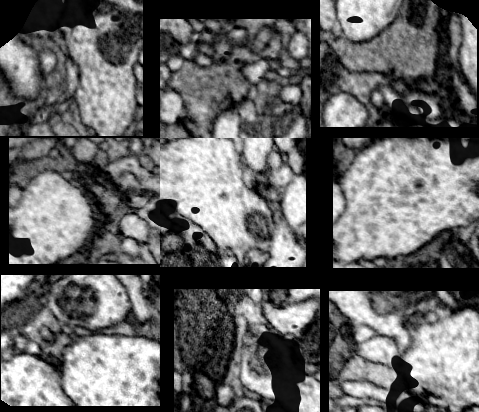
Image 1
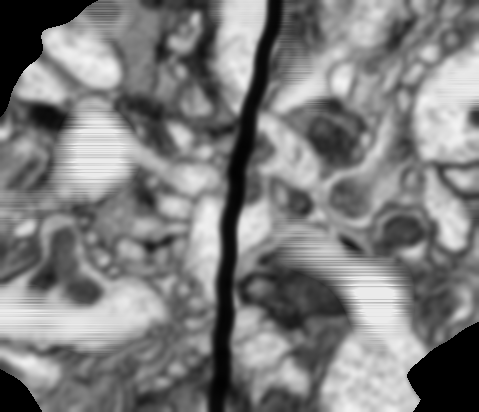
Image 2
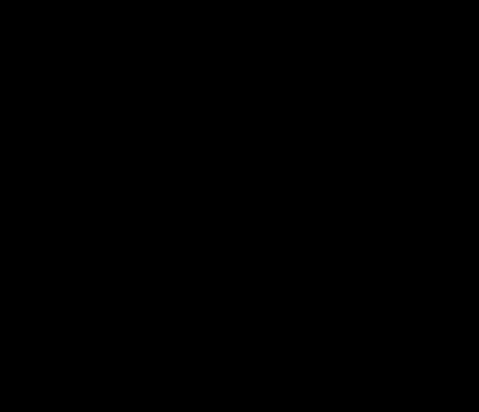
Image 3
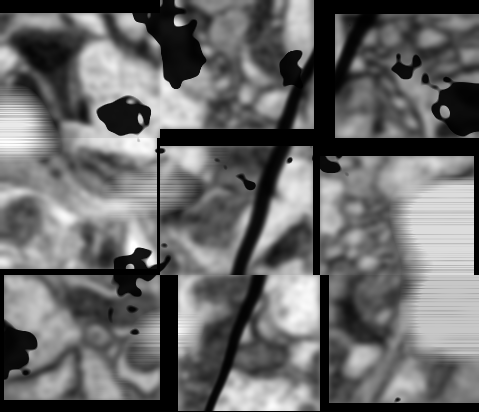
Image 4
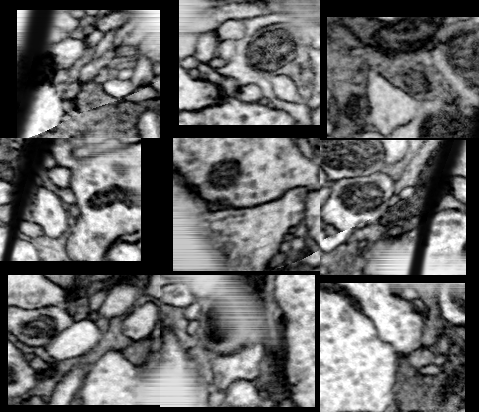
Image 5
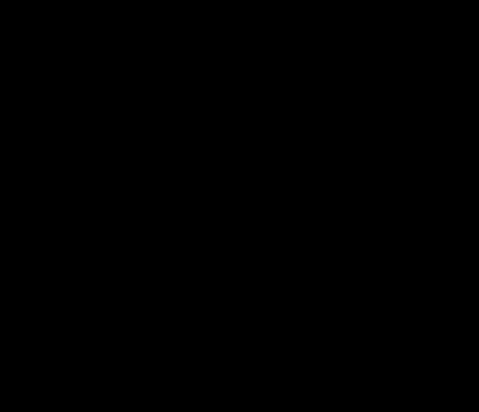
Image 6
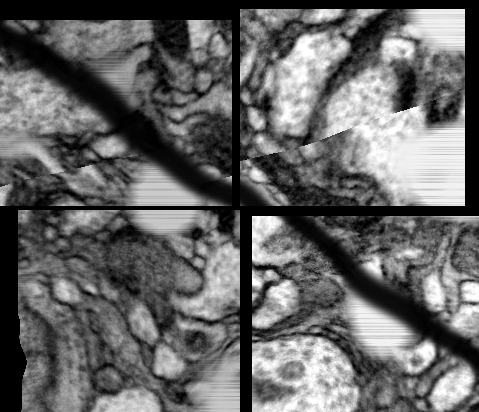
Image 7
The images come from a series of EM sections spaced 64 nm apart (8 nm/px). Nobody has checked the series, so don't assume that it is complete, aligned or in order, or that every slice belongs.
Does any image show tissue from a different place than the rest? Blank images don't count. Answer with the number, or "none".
none

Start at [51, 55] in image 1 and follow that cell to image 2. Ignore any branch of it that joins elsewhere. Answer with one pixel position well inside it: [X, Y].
[81, 369]

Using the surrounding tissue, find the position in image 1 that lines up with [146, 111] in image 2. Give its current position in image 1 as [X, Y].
[325, 62]

